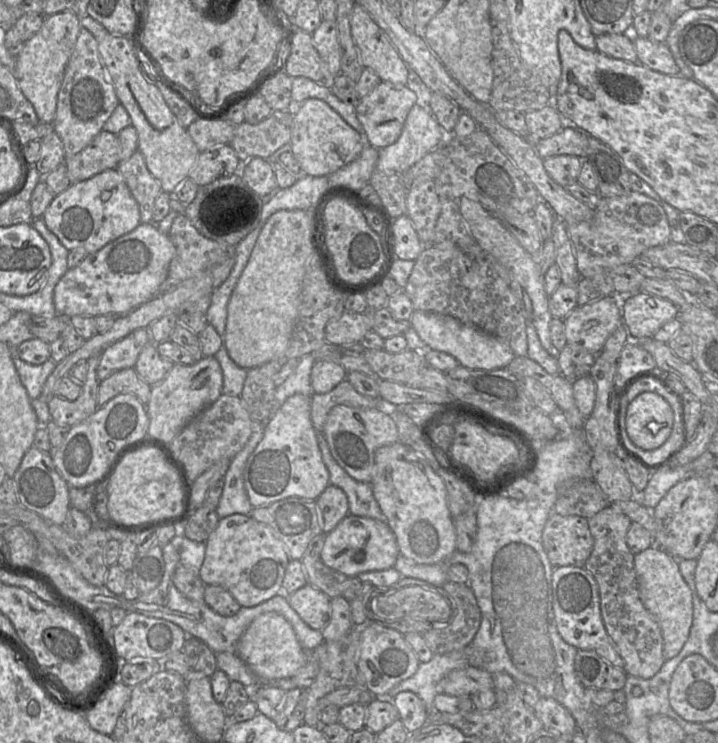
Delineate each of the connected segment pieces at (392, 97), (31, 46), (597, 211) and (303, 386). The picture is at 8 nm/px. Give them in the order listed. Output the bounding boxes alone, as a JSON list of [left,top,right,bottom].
[[355,81,417,149],[15,11,81,124],[566,190,674,297],[276,354,317,409]]

